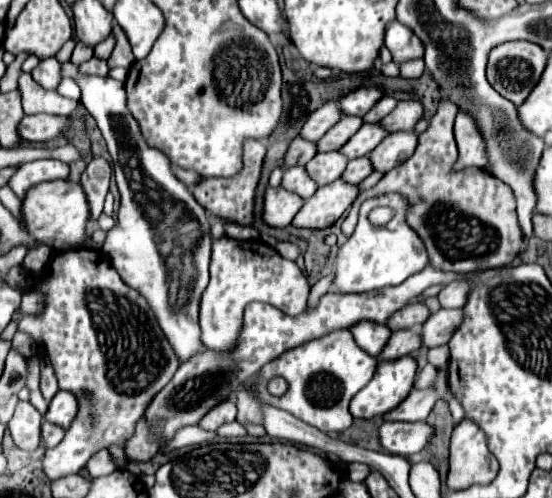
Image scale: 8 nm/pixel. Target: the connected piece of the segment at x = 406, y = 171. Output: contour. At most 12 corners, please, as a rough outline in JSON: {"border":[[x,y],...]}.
{"border":[[441,97],[413,157],[355,199],[399,193],[429,265],[499,269],[525,247],[513,191],[453,173],[457,105]]}

